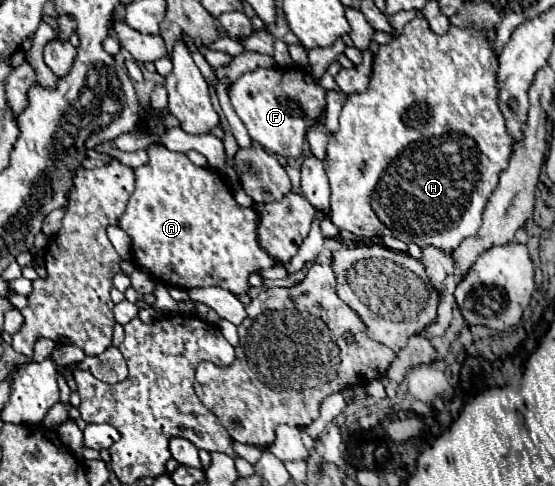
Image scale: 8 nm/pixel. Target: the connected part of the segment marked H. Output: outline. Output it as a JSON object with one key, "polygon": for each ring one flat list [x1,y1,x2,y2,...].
{"polygon":[[411,19,403,35,387,45,379,45,379,53,373,61,373,73,371,83,365,93,353,93,347,95,343,111,339,115,339,131,337,135,329,137,327,145,327,159,325,159,325,171,331,183,331,221,341,231,349,231,357,237,373,239,373,237,395,237,403,243,417,243,419,247,431,245,439,247,439,251,453,251,461,245,463,239,475,235,481,227,481,213,485,209,487,199,491,197,491,191,495,189,495,183,499,181,499,173,507,169,509,157,513,153,513,139,507,133,507,125,503,119,503,113,499,111,499,87,497,87,497,53,495,53,495,41,497,35,493,29,477,29,477,27,455,27,445,35,437,35,431,31,427,19]]}

